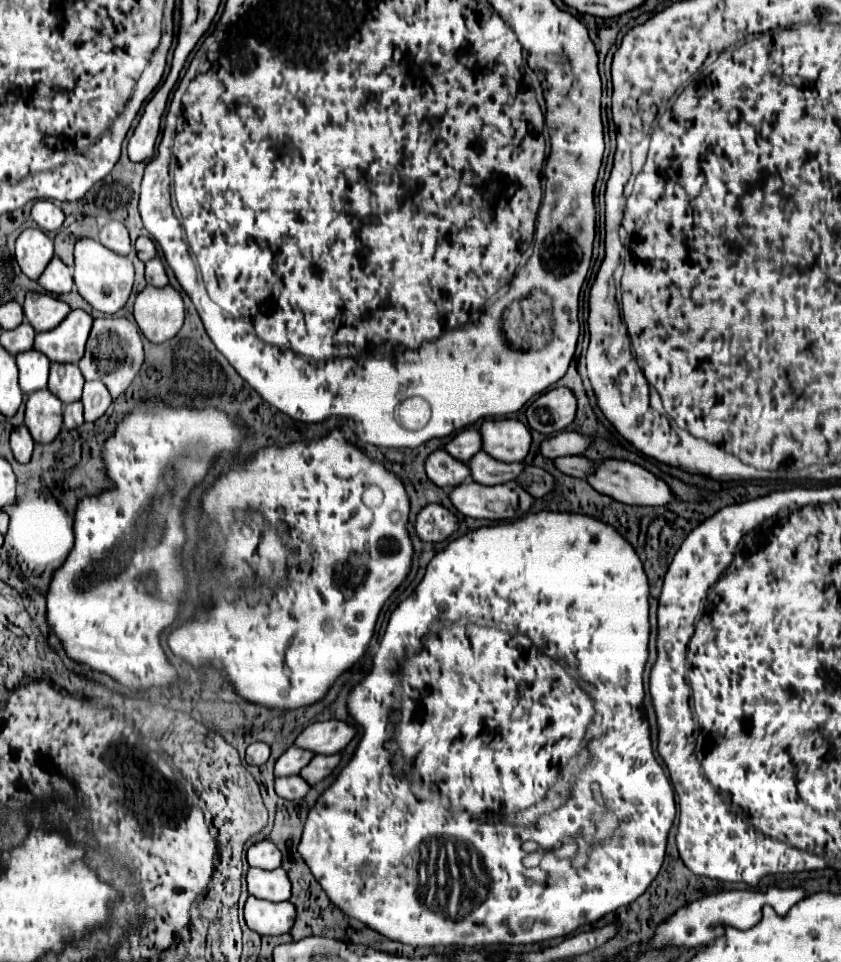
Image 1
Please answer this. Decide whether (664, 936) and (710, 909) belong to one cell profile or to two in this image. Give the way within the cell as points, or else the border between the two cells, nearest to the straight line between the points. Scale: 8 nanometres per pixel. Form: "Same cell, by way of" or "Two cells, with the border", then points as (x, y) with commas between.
Same cell, by way of (665, 935)

